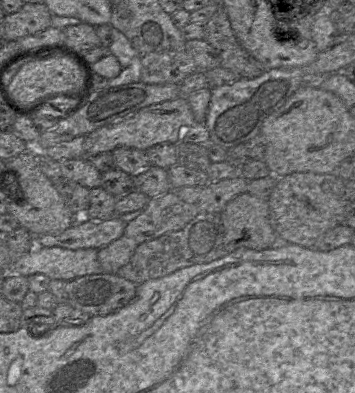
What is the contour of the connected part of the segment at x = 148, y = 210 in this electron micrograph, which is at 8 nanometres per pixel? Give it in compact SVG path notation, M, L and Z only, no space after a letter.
M168 191L149 200L139 215L126 224L124 236L134 240L139 245L166 233L181 230L200 213L199 206L196 203L186 203L178 197L176 191Z

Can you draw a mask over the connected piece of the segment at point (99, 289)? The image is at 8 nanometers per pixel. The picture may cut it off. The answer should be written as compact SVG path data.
M93 274L68 282L68 303L89 316L105 316L128 306L136 297L137 285L118 274Z

